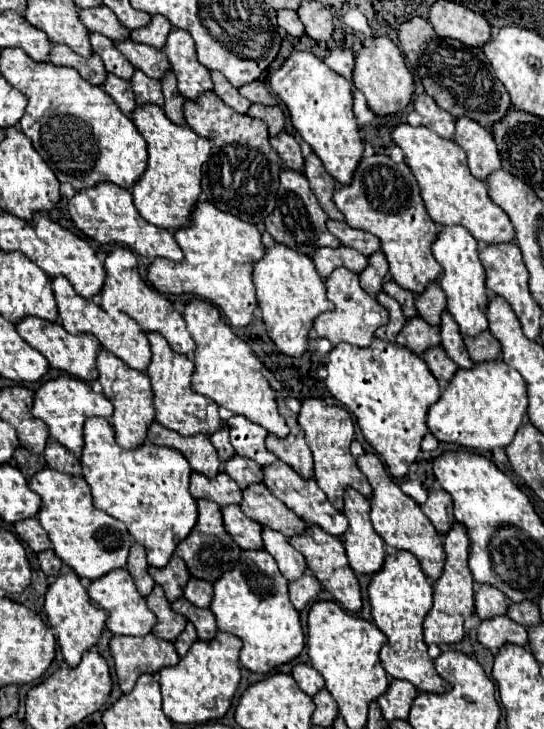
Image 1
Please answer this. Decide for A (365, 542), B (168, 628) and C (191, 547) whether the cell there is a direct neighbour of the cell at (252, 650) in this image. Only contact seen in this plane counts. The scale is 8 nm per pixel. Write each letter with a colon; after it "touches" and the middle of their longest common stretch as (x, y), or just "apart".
A: apart
B: apart
C: touches (229, 569)

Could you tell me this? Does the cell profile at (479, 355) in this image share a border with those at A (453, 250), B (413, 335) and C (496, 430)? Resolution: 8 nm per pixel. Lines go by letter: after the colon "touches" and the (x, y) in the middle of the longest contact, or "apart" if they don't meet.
A: touches (476, 335)
B: apart
C: touches (487, 361)

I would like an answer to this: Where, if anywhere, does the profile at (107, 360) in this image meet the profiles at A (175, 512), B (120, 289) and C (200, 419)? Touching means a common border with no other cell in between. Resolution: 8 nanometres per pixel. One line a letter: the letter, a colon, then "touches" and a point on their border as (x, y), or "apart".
A: touches (120, 445)
B: apart
C: touches (153, 394)

